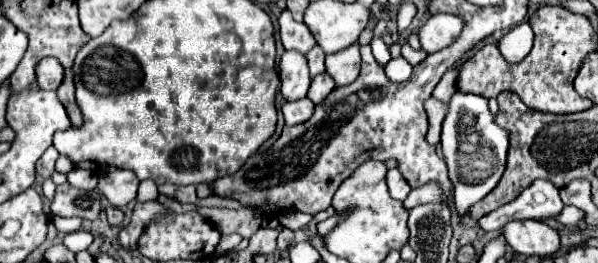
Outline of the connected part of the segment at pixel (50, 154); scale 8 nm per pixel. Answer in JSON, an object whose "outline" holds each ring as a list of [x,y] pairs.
{"outline":[[[49,146],[47,150],[45,150],[45,154],[39,158],[39,162],[37,162],[37,174],[41,174],[43,178],[51,178],[53,176],[53,172],[55,172],[55,162],[57,162],[57,158],[59,158],[59,152],[53,148],[53,146]]]}

